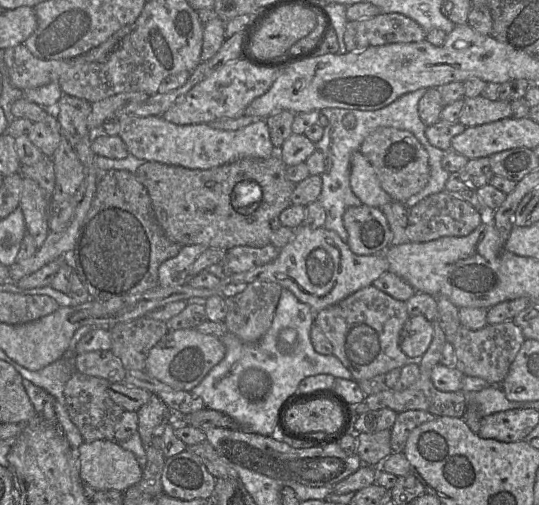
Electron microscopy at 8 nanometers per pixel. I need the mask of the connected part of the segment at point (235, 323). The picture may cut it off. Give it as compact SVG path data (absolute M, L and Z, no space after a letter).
M255 281L235 296L224 298L228 332L246 343L258 342L272 325L282 287Z

